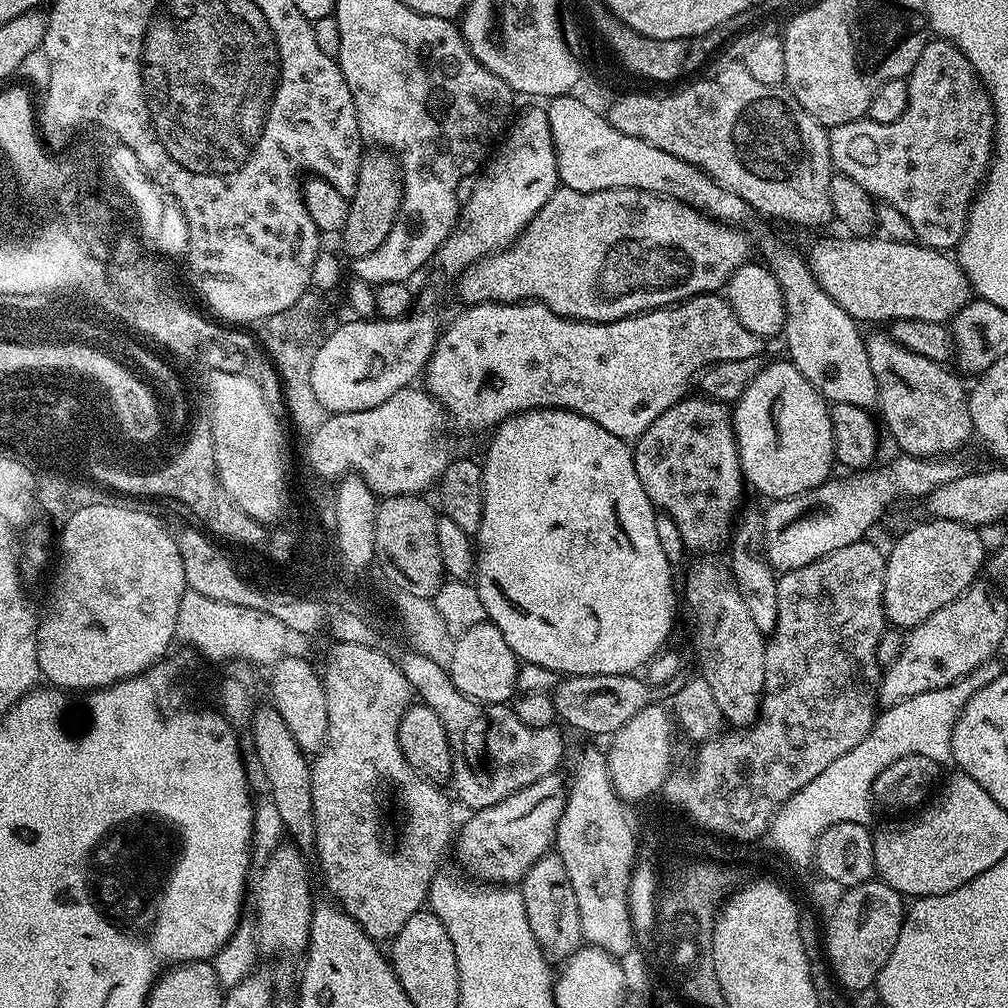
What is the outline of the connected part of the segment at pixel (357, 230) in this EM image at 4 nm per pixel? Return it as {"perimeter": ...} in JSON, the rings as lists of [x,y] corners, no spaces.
{"perimeter":[[[368,150],[361,155],[358,166],[358,186],[348,202],[346,226],[338,234],[338,240],[344,247],[343,255],[352,260],[362,258],[378,250],[390,232],[394,218],[400,209],[400,198],[404,193],[404,185],[400,178],[400,165],[396,157],[387,150]]]}

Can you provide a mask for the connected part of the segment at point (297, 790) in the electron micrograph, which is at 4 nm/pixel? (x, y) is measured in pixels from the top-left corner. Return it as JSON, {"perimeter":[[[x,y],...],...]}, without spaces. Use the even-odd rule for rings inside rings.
{"perimeter":[[[274,706],[267,707],[257,707],[251,717],[252,748],[256,751],[260,772],[268,783],[267,795],[274,802],[274,806],[278,806],[278,814],[282,817],[285,833],[297,848],[308,850],[316,842],[310,760],[298,746],[298,742],[294,742],[294,736],[290,734],[290,730],[286,730],[286,722],[282,722],[282,714],[278,714]]]}

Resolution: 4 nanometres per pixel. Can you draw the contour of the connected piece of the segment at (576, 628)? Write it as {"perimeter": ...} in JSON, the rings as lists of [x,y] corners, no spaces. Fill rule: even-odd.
{"perimeter":[[[532,408],[528,412],[515,412],[496,425],[491,433],[492,441],[482,459],[482,490],[484,505],[480,528],[474,537],[476,550],[476,571],[474,585],[485,607],[487,619],[506,638],[506,646],[516,655],[517,661],[546,666],[561,677],[589,676],[590,674],[636,674],[648,661],[665,647],[668,635],[672,632],[672,615],[676,612],[678,592],[672,589],[674,566],[662,554],[658,542],[657,509],[653,508],[642,482],[638,482],[638,470],[634,466],[633,449],[623,440],[619,440],[610,430],[602,430],[598,422],[586,418],[567,408]]]}

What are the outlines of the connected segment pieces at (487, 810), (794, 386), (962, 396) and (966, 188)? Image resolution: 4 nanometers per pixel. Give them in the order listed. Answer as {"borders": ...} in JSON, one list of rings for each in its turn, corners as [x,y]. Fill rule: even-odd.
{"borders":[[[[553,774],[510,794],[494,806],[477,808],[454,836],[454,852],[472,859],[477,881],[492,886],[512,886],[524,879],[540,856],[549,855],[556,838],[556,824],[562,818],[566,795],[565,777]]],[[[784,358],[777,364],[765,363],[734,404],[736,445],[747,483],[751,487],[753,484],[762,495],[768,496],[769,501],[773,501],[800,496],[829,479],[833,475],[836,459],[829,411],[829,401],[802,376],[795,365]]],[[[887,331],[868,332],[864,344],[869,354],[870,370],[879,388],[878,412],[883,427],[886,432],[888,427],[901,453],[944,458],[956,454],[952,452],[958,451],[968,439],[973,439],[966,384],[964,388],[955,371],[947,372],[949,369],[945,365],[922,358],[922,354],[914,354],[914,350],[906,350],[906,346],[899,344]]],[[[929,39],[925,43],[914,70],[906,79],[908,82],[908,105],[906,106],[906,114],[902,114],[902,118],[898,118],[898,122],[886,122],[883,124],[882,122],[874,122],[865,118],[854,122],[846,122],[842,126],[829,131],[828,145],[830,146],[832,167],[839,175],[846,178],[854,178],[854,182],[858,182],[858,186],[862,186],[862,190],[866,190],[877,201],[894,206],[894,210],[898,210],[898,214],[903,214],[910,221],[910,226],[914,226],[916,240],[923,244],[924,247],[952,250],[960,243],[962,234],[968,225],[968,209],[972,207],[972,201],[975,200],[978,189],[983,185],[984,177],[988,175],[988,166],[994,159],[996,115],[992,109],[992,97],[989,96],[988,89],[980,83],[980,77],[972,69],[970,62],[949,40]]]]}

